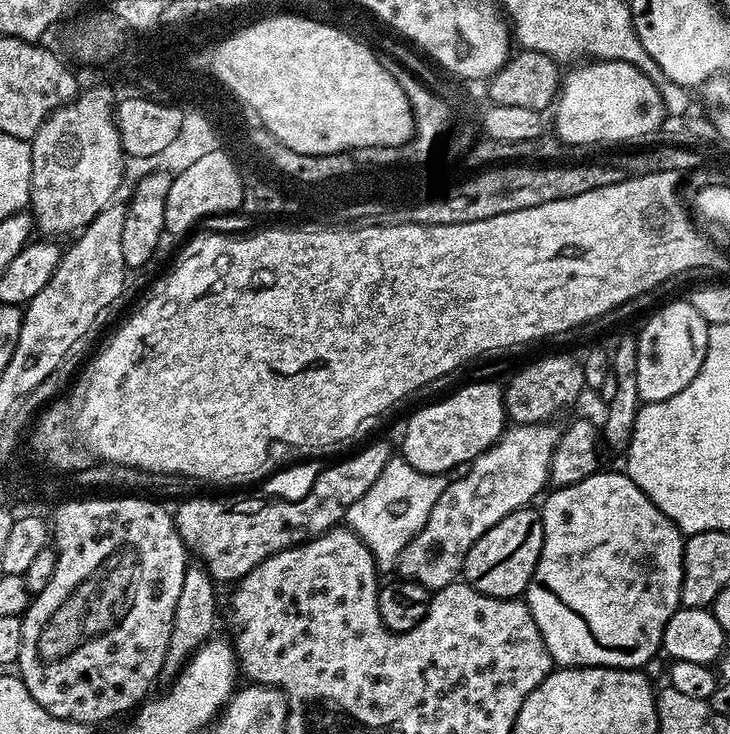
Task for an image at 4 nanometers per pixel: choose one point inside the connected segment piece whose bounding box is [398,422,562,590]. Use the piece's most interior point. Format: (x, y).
(513, 470)

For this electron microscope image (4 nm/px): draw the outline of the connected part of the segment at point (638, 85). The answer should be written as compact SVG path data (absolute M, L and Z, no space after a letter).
M592 60L577 64L580 64L577 68L563 73L559 93L554 100L557 137L560 135L568 144L616 144L619 140L648 136L663 122L666 109L659 87L634 65L624 60Z

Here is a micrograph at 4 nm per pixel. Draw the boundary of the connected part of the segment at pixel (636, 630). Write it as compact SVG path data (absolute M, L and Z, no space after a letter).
M597 470L592 476L582 478L582 482L571 484L565 488L556 488L547 493L548 501L542 507L544 522L544 541L540 557L536 563L534 574L528 583L526 603L530 614L534 614L534 622L546 642L548 652L557 665L570 668L635 668L643 669L655 658L656 652L662 648L662 634L666 630L666 622L681 607L680 591L682 590L682 566L684 565L684 542L676 523L655 504L645 492L638 487L623 471L604 472Z

